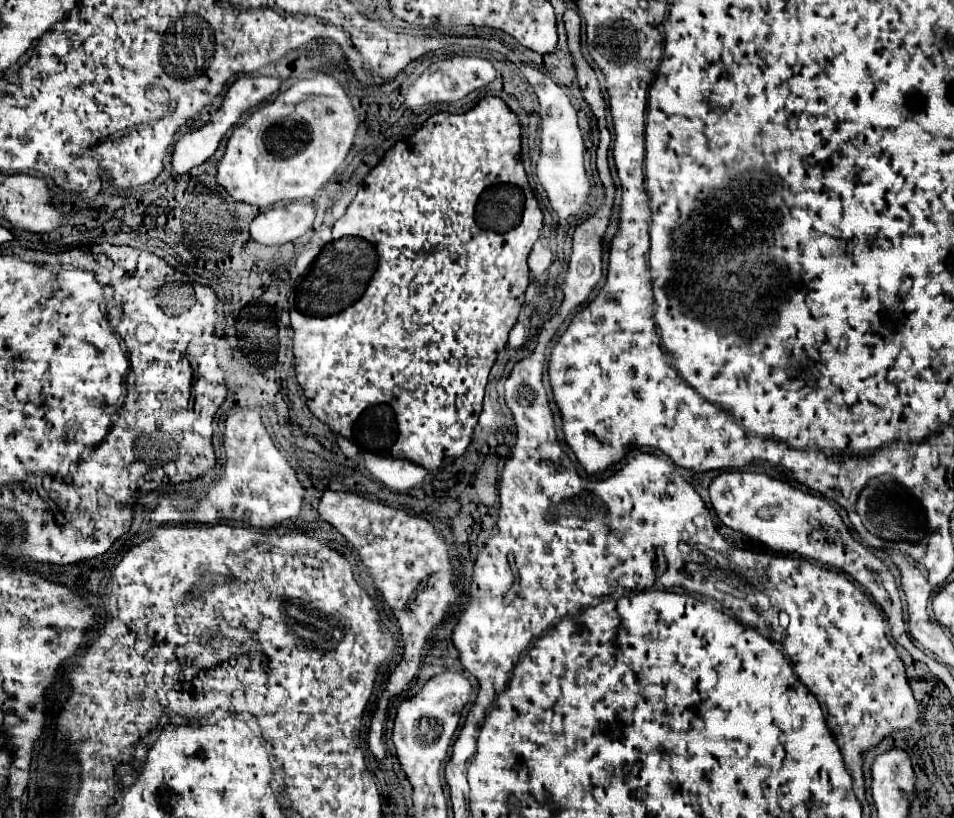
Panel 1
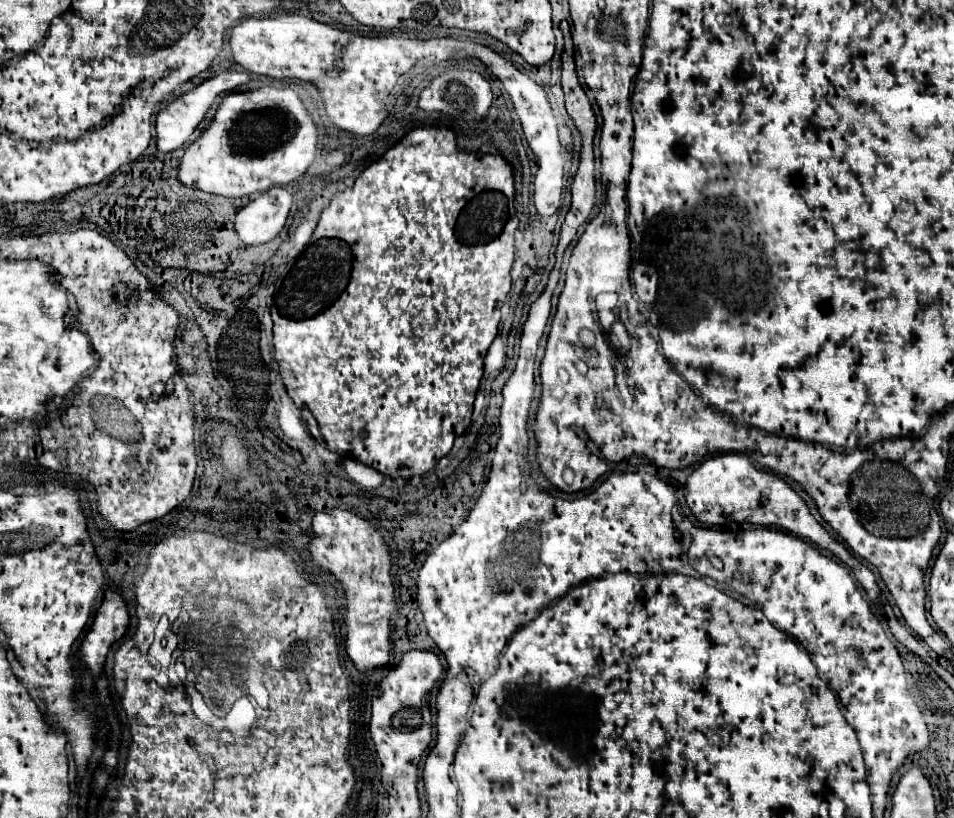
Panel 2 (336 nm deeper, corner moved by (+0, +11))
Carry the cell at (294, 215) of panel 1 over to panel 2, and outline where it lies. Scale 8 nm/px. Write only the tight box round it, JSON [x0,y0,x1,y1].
[234,188,292,244]

